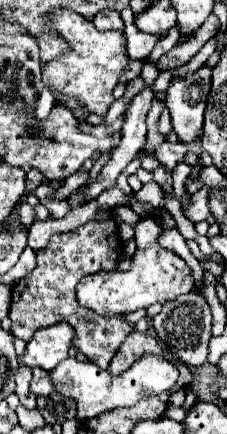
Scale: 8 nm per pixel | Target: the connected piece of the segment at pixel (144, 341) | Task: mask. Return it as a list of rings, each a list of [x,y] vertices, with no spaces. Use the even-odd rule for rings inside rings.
[[[131,332],[127,336],[127,340],[119,346],[119,350],[115,352],[113,360],[111,360],[111,366],[109,366],[109,372],[111,374],[121,374],[125,372],[141,354],[145,352],[151,352],[151,354],[161,354],[165,358],[171,356],[171,352],[157,342],[155,336],[151,334],[141,334],[141,332]]]

